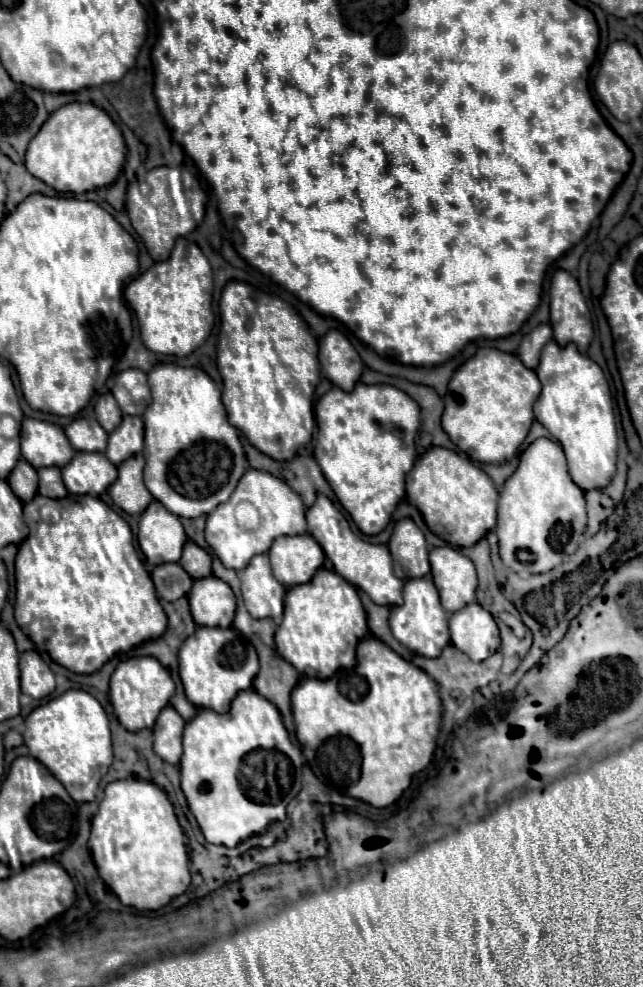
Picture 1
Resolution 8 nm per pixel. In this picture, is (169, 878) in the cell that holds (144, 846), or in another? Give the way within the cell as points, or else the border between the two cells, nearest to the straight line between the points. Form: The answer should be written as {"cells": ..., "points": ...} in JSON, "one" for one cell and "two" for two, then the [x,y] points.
{"cells":"one","points":[[163,859]]}

